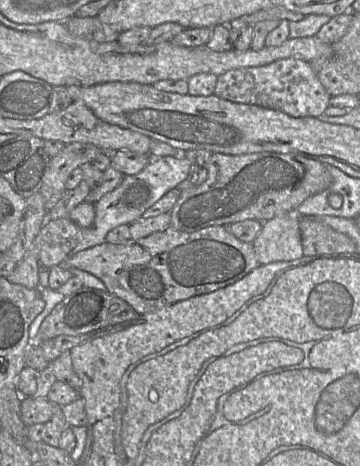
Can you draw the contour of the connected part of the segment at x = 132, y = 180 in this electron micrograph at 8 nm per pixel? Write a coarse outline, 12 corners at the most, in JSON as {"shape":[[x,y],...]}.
{"shape":[[186,151],[153,158],[95,205],[73,254],[132,224],[189,175]]}

